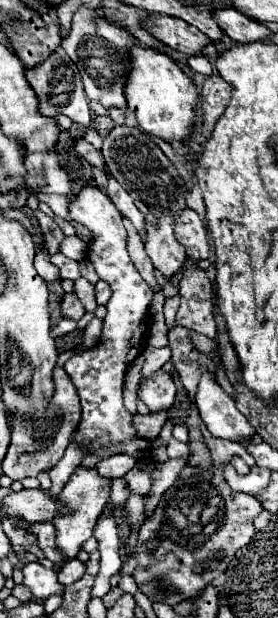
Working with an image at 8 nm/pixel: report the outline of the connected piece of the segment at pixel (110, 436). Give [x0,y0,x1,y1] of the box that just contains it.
[65,186,153,460]

